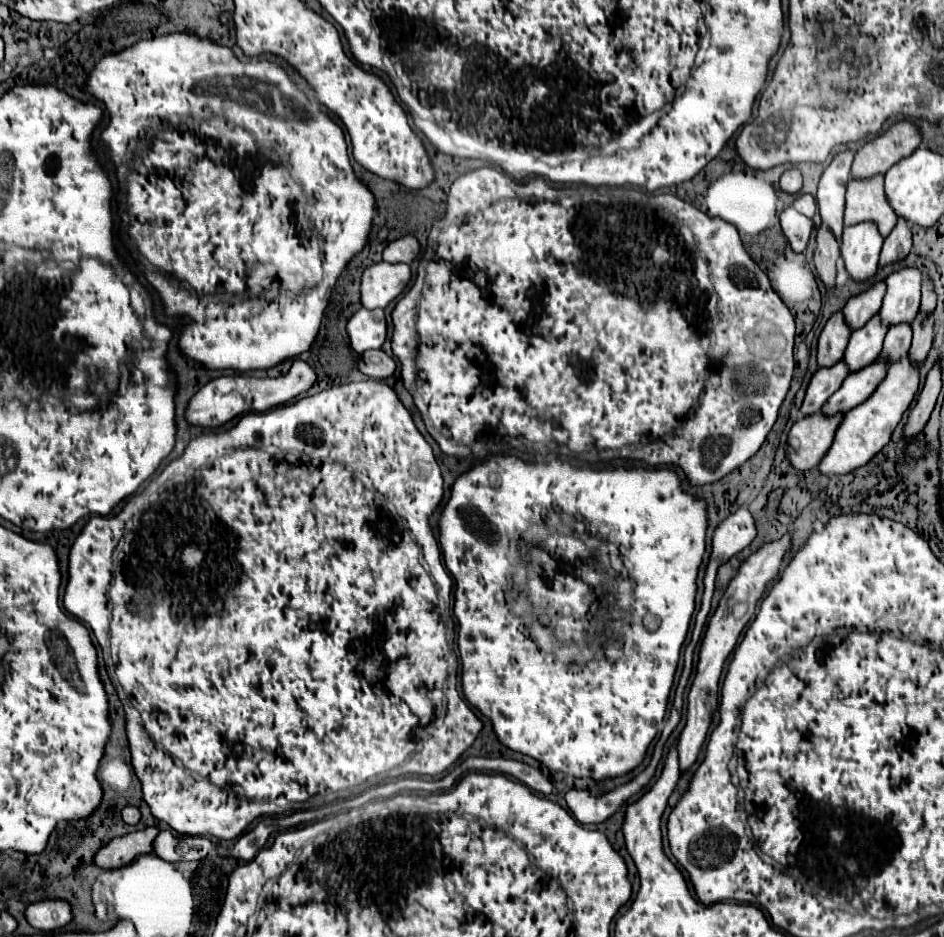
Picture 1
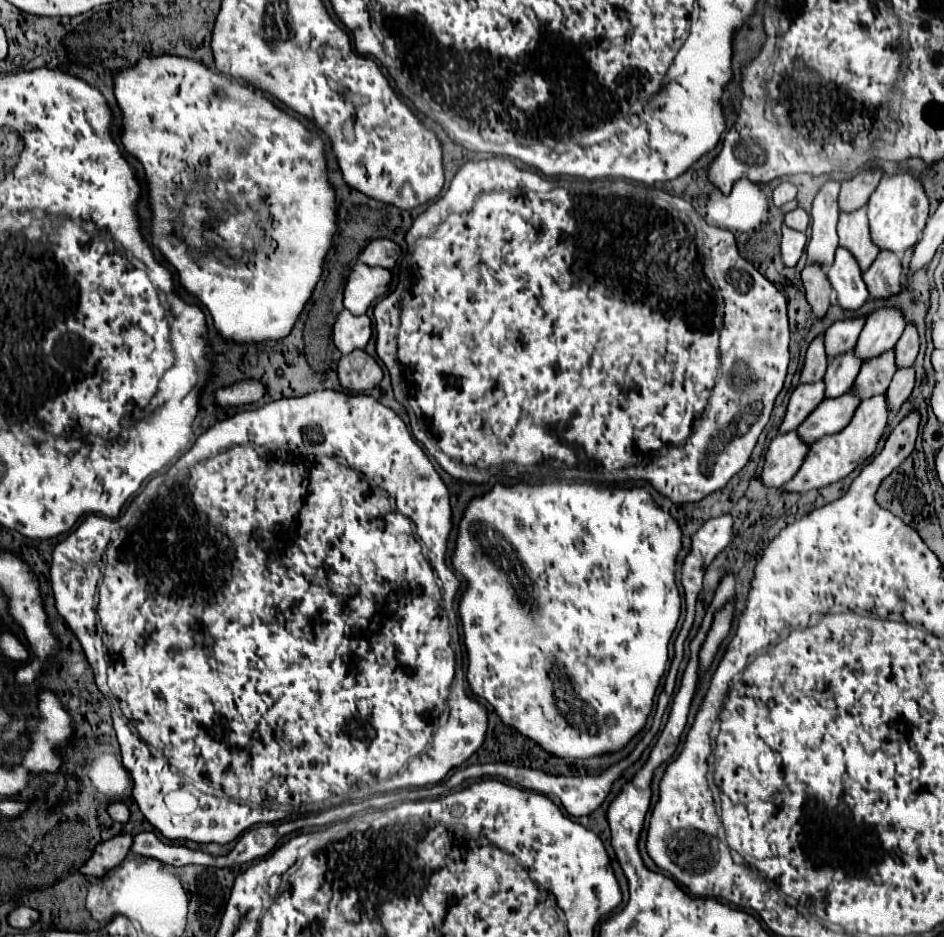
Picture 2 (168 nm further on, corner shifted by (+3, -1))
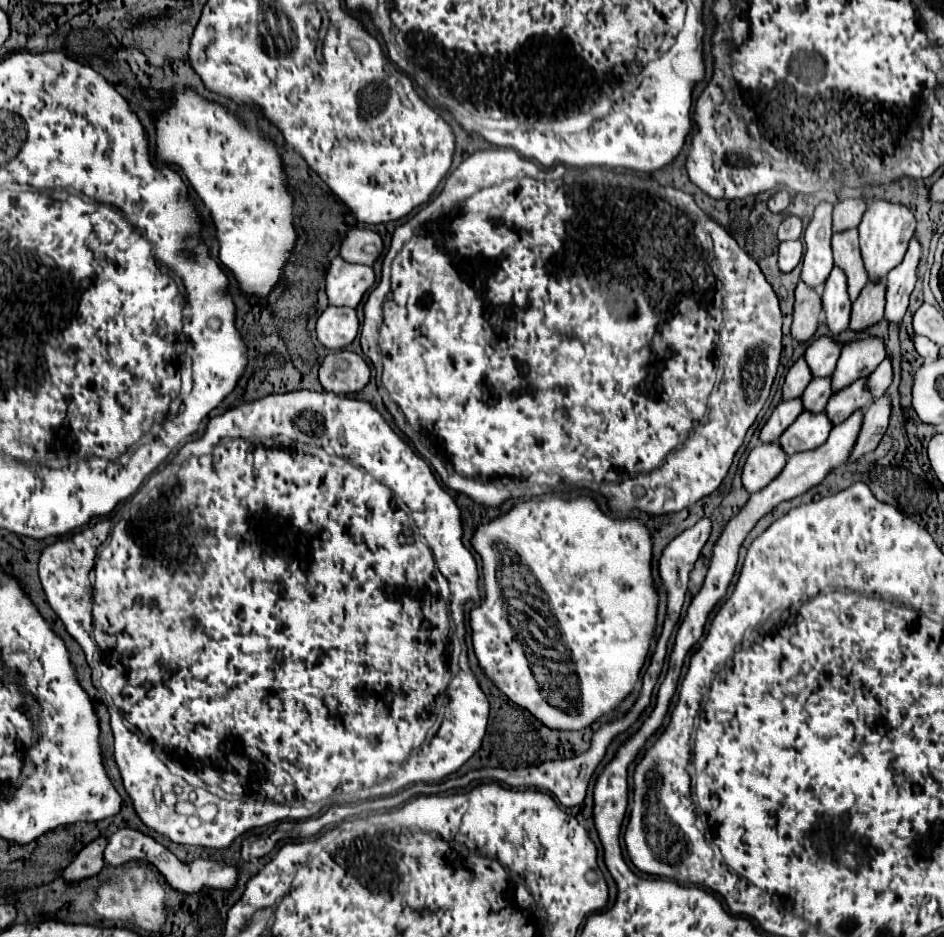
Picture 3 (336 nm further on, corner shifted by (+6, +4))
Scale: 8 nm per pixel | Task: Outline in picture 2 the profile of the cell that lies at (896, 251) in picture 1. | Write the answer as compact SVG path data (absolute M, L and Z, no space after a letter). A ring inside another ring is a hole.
M878 253L876 261L862 275L872 297L888 297L900 291L902 263L896 253Z

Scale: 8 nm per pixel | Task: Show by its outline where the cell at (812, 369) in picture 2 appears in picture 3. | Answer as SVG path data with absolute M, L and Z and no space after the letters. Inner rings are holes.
M797 360L787 376L785 376L785 384L783 384L783 400L793 400L793 398L799 398L803 394L803 390L807 388L807 384L811 382L811 372L805 364L805 360Z

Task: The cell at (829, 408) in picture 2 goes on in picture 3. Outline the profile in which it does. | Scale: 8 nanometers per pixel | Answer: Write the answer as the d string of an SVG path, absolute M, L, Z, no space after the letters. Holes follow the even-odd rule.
M803 412L779 438L779 444L783 448L783 452L787 456L793 456L797 452L805 452L805 450L813 450L817 446L821 446L829 432L831 432L833 424L829 422L829 418L825 416L825 412L821 414L811 414L811 412Z

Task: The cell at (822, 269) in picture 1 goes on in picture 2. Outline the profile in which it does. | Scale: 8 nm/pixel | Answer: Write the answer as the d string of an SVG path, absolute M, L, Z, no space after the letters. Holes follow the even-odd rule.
M808 263L802 271L802 281L806 289L806 299L812 305L814 315L824 317L826 309L830 307L830 293L832 293L832 285L826 277L824 267L816 263Z

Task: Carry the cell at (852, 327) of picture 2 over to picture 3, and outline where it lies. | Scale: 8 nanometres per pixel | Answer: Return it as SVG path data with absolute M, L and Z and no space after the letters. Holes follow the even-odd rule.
M817 338L815 342L811 342L805 350L805 362L813 372L813 378L831 376L839 354L841 344L837 344L833 338Z

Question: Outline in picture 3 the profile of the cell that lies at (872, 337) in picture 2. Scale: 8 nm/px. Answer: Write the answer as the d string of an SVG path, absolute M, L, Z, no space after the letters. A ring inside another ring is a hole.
M865 338L843 346L835 372L831 374L833 394L847 388L855 380L869 376L881 360L885 360L885 346L879 338Z

